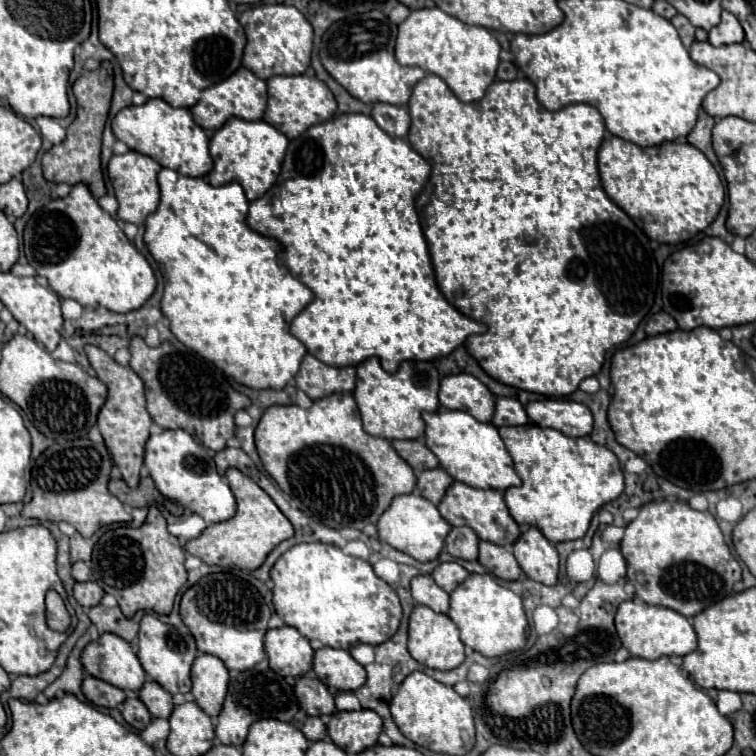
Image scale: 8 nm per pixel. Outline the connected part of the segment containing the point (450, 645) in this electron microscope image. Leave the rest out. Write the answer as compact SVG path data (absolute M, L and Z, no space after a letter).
M416 605L410 615L410 637L408 637L408 651L410 655L432 669L450 671L464 663L464 643L460 641L460 631L448 615L434 613L430 607Z

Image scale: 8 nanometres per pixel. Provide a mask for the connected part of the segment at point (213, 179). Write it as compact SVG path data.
M228 119L228 123L222 129L218 129L210 139L210 155L214 159L214 167L208 173L208 181L214 187L236 181L244 187L248 201L254 201L260 195L268 193L272 189L272 183L276 183L286 149L288 149L286 135L276 131L266 121L250 123L244 119Z

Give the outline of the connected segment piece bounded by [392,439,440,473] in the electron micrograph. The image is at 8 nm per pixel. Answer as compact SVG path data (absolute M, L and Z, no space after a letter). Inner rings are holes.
M412 439L412 441L392 441L394 449L398 451L398 455L416 471L426 471L426 469L436 469L440 467L436 455L426 447L424 441L420 439Z

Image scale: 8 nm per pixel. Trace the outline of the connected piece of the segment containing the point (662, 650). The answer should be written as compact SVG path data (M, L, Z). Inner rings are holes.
M638 599L624 601L618 611L616 611L616 631L622 641L622 645L628 649L632 657L642 657L642 659L658 659L662 655L688 655L696 649L696 631L692 623L680 615L674 609L668 607L658 607L658 605L648 605Z

